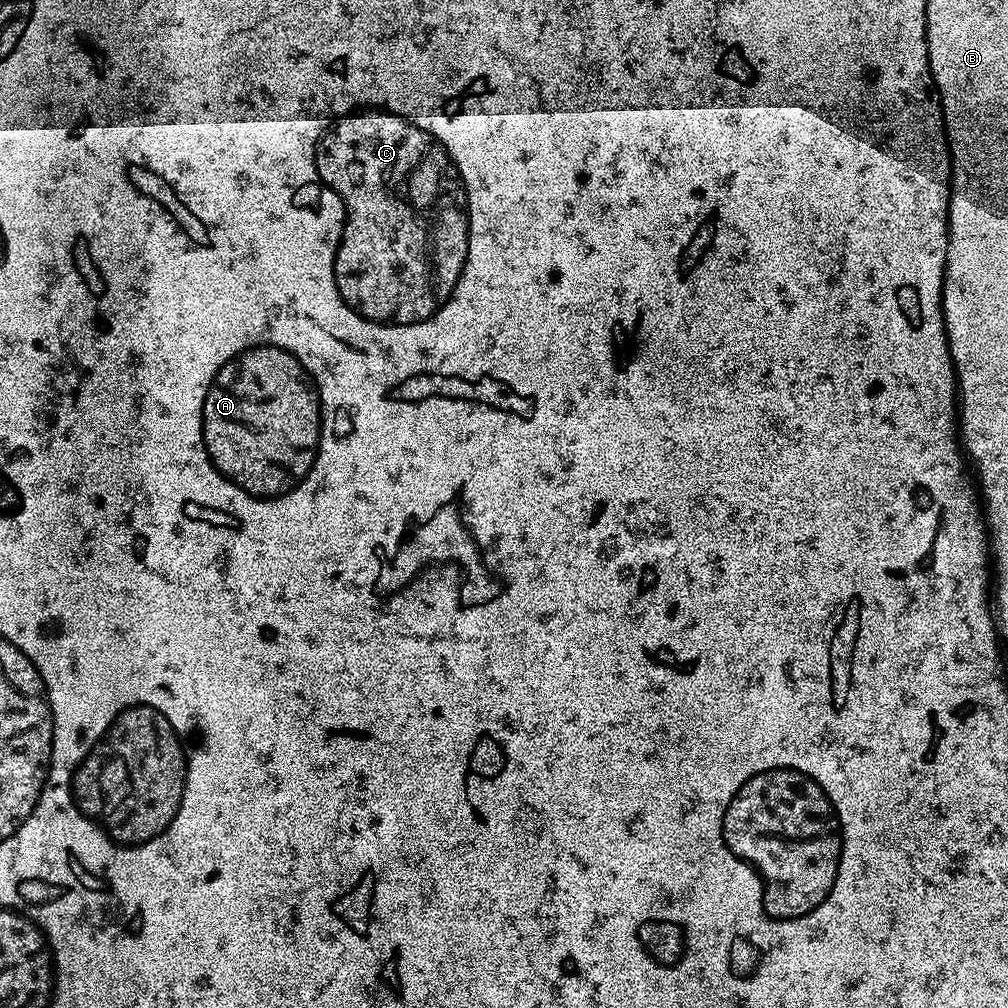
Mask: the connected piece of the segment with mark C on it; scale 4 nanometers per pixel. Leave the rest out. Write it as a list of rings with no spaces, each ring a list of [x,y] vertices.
[[[357,110],[347,116],[341,116],[320,137],[320,142],[316,145],[316,169],[321,181],[344,204],[344,233],[340,235],[340,246],[336,249],[336,285],[340,297],[360,316],[367,314],[368,292],[376,292],[376,284],[380,284],[380,288],[384,288],[384,284],[412,284],[412,264],[424,264],[424,248],[440,248],[440,244],[444,244],[444,232],[440,232],[440,224],[468,224],[468,198],[464,183],[460,181],[456,165],[449,158],[448,151],[429,132],[422,131],[409,120],[403,120],[392,112]]]

